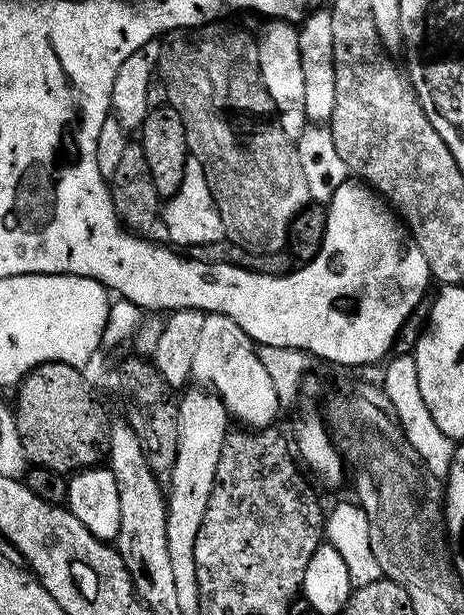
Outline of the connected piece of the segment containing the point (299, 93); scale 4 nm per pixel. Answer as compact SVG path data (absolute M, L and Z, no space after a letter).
M273 20L272 25L264 33L264 38L259 38L259 61L261 79L264 80L266 91L269 93L270 99L273 101L274 120L279 125L285 135L290 139L297 139L304 131L305 126L309 124L306 115L306 90L304 89L302 80L302 63L300 62L300 52L298 51L298 32L291 24Z

